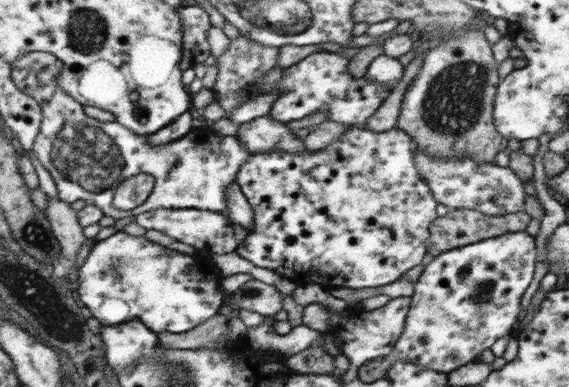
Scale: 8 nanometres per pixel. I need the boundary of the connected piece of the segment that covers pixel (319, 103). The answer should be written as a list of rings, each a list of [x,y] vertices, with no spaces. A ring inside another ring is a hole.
[[[315,51],[298,63],[283,69],[282,79],[274,92],[281,96],[273,102],[269,116],[282,123],[300,120],[316,111],[327,111],[332,122],[347,126],[362,126],[376,113],[392,90],[378,86],[364,76],[353,77],[349,73],[350,60],[342,54],[329,51]]]

